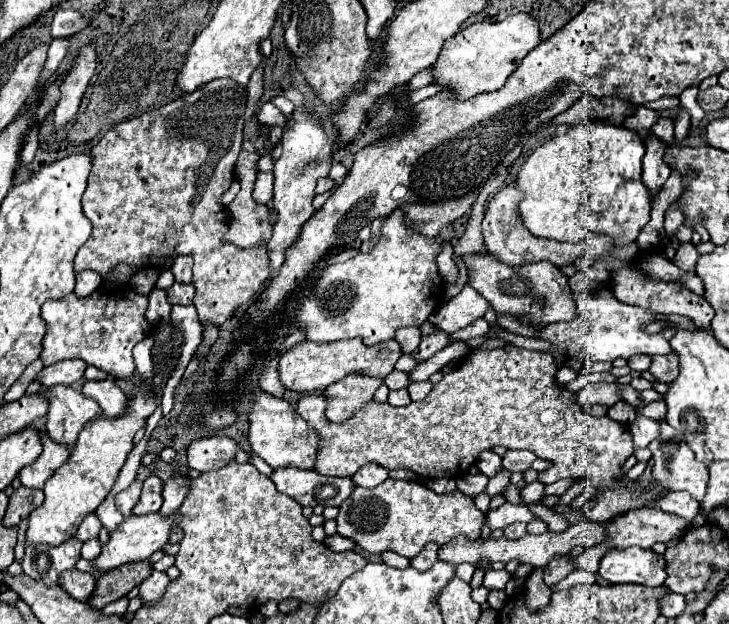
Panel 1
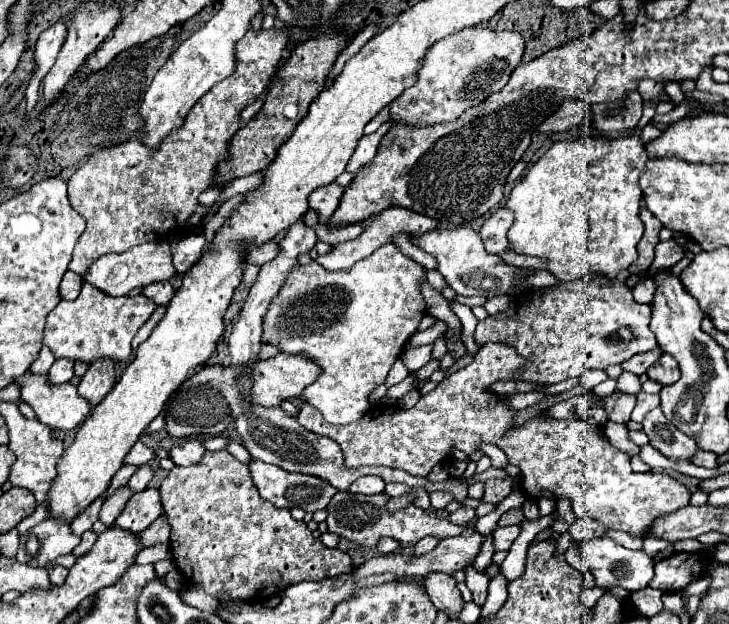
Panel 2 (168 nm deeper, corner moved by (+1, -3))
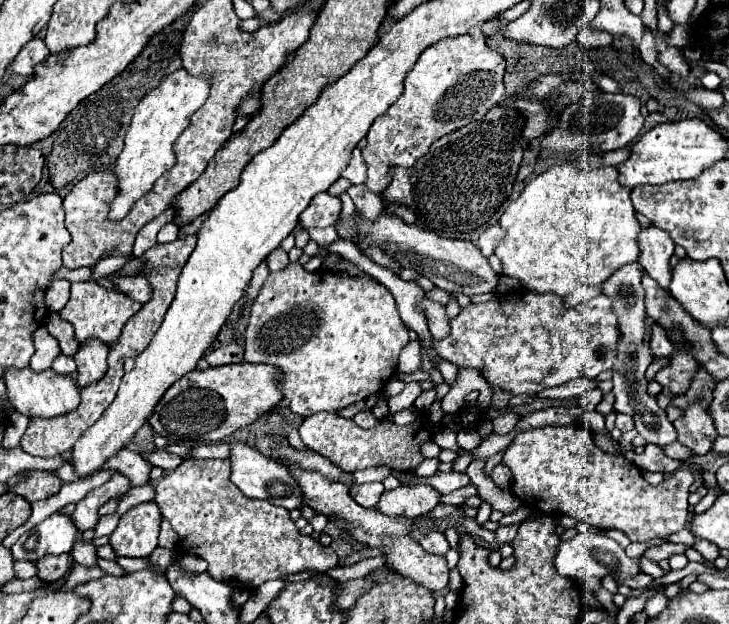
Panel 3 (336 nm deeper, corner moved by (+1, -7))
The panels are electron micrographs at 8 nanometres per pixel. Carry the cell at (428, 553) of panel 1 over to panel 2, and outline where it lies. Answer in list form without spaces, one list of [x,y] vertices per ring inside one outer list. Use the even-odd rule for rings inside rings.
[[[425,536],[423,540],[419,540],[419,542],[415,544],[415,556],[421,556],[421,554],[431,552],[437,544],[439,544],[439,538],[435,538],[435,536]]]

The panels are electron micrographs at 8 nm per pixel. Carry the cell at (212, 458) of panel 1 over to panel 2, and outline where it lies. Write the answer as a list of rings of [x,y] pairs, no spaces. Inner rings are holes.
[[[187,440],[169,450],[169,458],[175,460],[175,464],[179,464],[179,466],[197,464],[197,460],[201,460],[203,454],[205,454],[205,448],[203,448],[201,440]]]

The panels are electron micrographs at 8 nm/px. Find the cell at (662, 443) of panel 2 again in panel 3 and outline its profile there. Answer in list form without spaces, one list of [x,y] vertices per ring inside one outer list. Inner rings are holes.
[[[637,262],[627,264],[623,268],[619,268],[605,284],[603,284],[603,292],[607,296],[613,298],[613,310],[619,316],[619,326],[621,326],[621,340],[619,340],[619,356],[617,362],[613,366],[613,394],[615,394],[615,412],[629,412],[635,420],[635,428],[637,432],[647,440],[653,442],[657,446],[667,446],[677,442],[677,430],[673,426],[673,422],[669,422],[667,414],[663,408],[657,406],[657,400],[653,396],[649,396],[647,390],[647,380],[645,380],[645,370],[647,366],[653,362],[651,350],[649,346],[643,346],[641,338],[645,334],[645,326],[643,326],[643,316],[645,316],[645,306],[643,306],[643,298],[645,298],[645,290],[641,286],[641,266]]]

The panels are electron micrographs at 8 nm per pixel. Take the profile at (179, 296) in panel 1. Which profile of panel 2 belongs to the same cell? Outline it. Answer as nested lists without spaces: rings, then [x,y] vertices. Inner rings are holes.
[[[153,282],[141,290],[143,296],[151,298],[157,306],[167,306],[175,294],[175,288],[169,282]]]

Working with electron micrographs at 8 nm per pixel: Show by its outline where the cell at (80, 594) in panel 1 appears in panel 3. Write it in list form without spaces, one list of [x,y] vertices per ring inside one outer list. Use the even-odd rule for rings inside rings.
[[[61,554],[61,556],[47,556],[47,558],[41,558],[35,562],[35,566],[39,568],[39,578],[43,582],[53,582],[53,580],[59,580],[67,568],[71,564],[71,558],[69,554]]]

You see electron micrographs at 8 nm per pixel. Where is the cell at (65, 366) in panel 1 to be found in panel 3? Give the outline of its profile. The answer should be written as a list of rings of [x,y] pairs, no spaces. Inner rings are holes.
[[[59,354],[55,358],[55,362],[53,362],[53,370],[57,374],[61,374],[61,376],[69,376],[69,374],[75,372],[75,360],[69,358],[69,356],[65,356],[65,354]]]

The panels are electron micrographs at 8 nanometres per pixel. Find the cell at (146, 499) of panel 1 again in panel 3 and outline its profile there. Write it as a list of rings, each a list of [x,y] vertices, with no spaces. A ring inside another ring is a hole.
[[[145,502],[133,506],[119,518],[115,532],[109,536],[109,544],[117,556],[145,558],[157,548],[161,514],[157,502]]]

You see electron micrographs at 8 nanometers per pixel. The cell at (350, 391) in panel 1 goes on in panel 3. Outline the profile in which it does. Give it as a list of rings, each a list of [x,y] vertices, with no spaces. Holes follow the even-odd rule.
[[[291,262],[287,268],[279,270],[279,272],[271,272],[267,282],[263,284],[257,300],[251,306],[251,314],[249,314],[249,326],[245,330],[245,360],[247,362],[263,362],[263,364],[273,364],[279,366],[283,370],[283,396],[289,400],[289,408],[307,418],[311,414],[317,412],[339,412],[343,408],[347,408],[349,404],[355,404],[359,400],[365,400],[369,394],[373,392],[381,392],[385,388],[385,384],[391,380],[391,376],[397,372],[397,360],[401,350],[407,346],[409,342],[409,330],[403,324],[403,320],[399,318],[399,312],[395,308],[395,298],[393,294],[375,278],[369,276],[369,280],[365,280],[365,276],[359,278],[349,278],[349,276],[341,276],[339,272],[329,272],[329,270],[317,270],[317,272],[309,272],[303,268],[303,264],[299,262]]]

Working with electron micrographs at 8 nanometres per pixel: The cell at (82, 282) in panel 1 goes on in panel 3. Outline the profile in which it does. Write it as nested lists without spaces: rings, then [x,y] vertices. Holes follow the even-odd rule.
[[[55,280],[55,284],[49,286],[49,292],[45,296],[45,302],[47,302],[49,310],[59,312],[67,304],[67,300],[69,300],[69,288],[71,288],[69,280]]]

